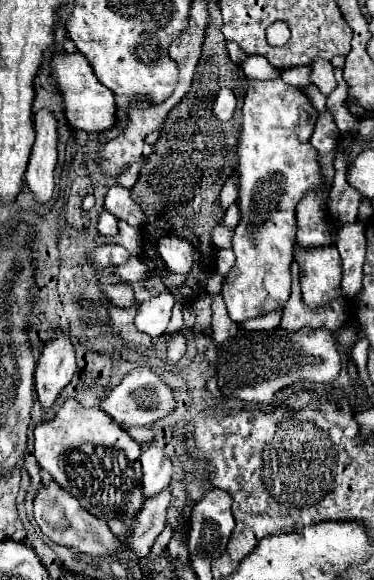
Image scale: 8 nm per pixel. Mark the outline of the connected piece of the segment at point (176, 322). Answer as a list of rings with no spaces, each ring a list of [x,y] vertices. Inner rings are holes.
[[[177,302],[173,309],[172,309],[172,315],[170,322],[167,326],[167,330],[165,331],[165,334],[162,336],[167,338],[169,335],[174,334],[176,331],[181,329],[184,324],[183,314],[182,310],[186,306],[185,303]]]

